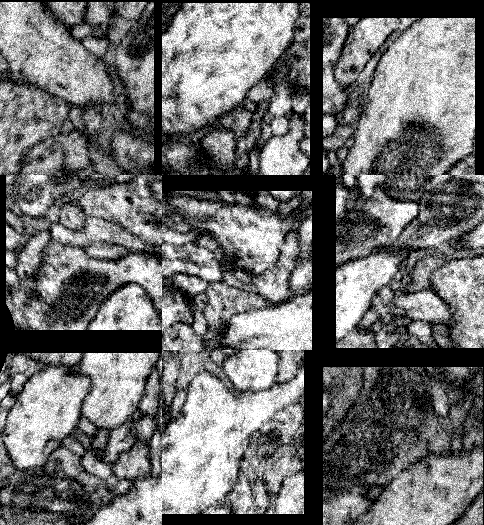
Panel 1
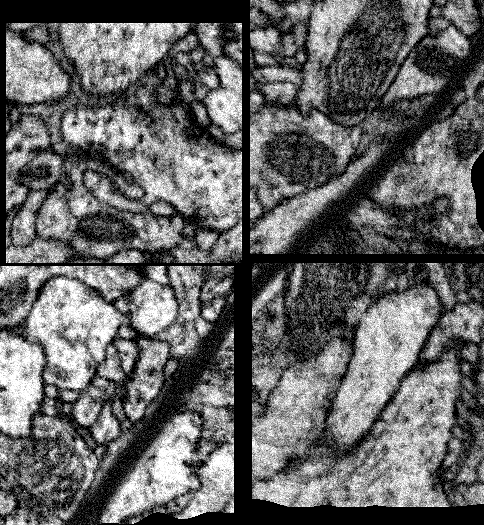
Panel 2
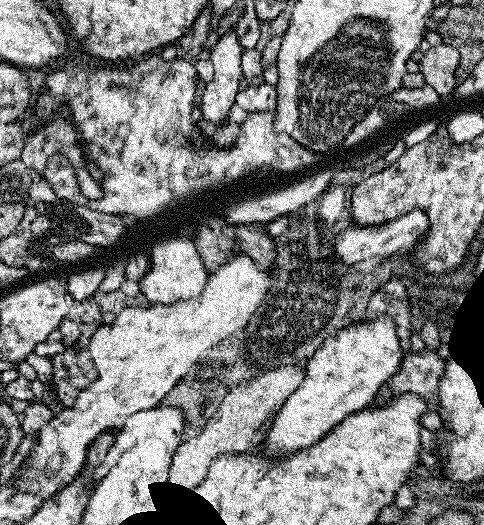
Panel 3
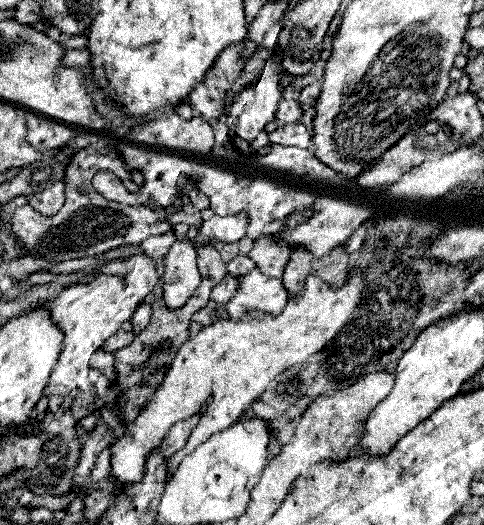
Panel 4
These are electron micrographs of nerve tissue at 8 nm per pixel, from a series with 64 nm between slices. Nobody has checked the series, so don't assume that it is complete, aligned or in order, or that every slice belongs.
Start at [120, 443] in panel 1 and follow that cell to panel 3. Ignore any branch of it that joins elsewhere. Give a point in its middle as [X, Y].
[19, 390]

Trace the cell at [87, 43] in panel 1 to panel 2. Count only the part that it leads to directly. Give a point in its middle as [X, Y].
[42, 35]

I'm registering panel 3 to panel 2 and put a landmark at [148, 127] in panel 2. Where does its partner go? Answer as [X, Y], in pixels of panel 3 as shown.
[132, 119]

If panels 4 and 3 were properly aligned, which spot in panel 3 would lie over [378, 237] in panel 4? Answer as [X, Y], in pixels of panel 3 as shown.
[309, 227]

